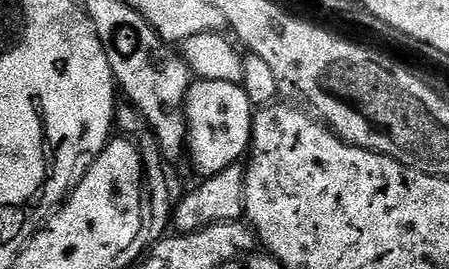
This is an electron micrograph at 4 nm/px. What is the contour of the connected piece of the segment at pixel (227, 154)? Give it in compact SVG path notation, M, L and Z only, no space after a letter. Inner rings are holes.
M193 79L184 114L188 121L186 152L189 157L192 155L192 164L201 177L218 174L245 159L252 143L254 106L240 84Z

